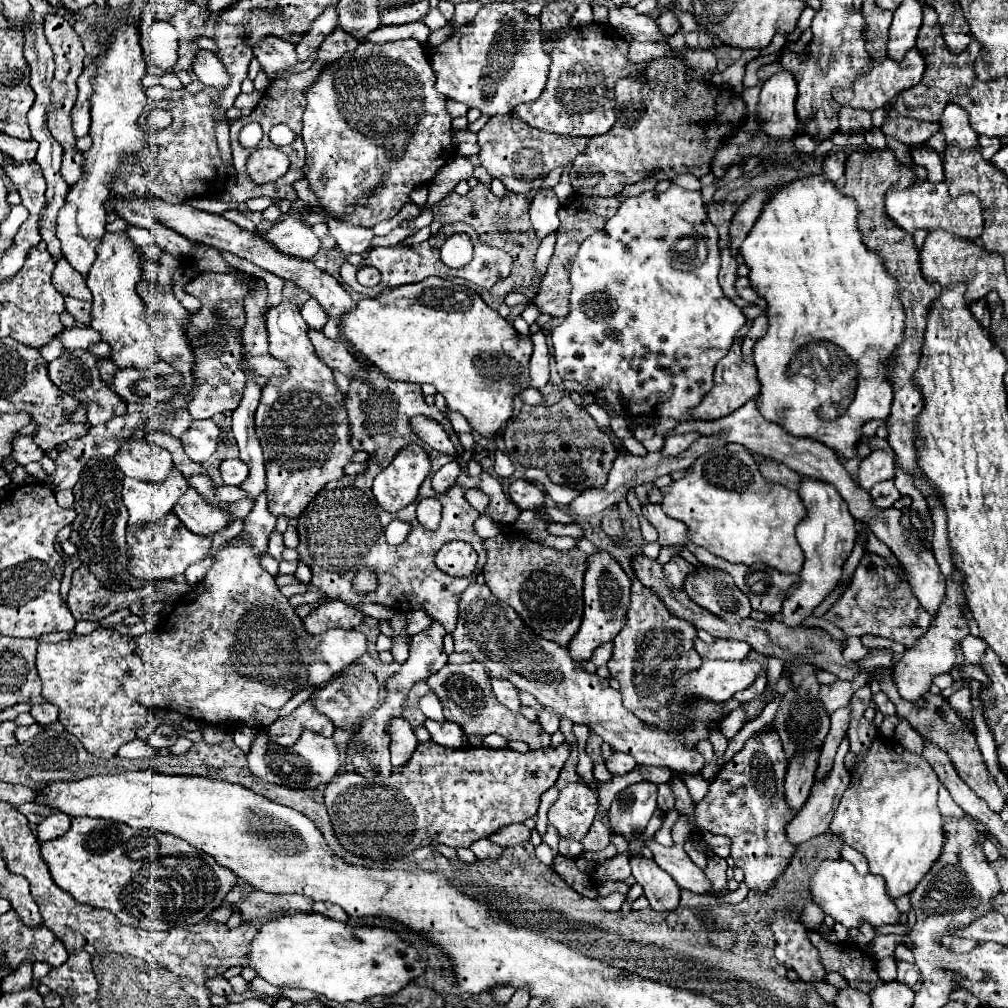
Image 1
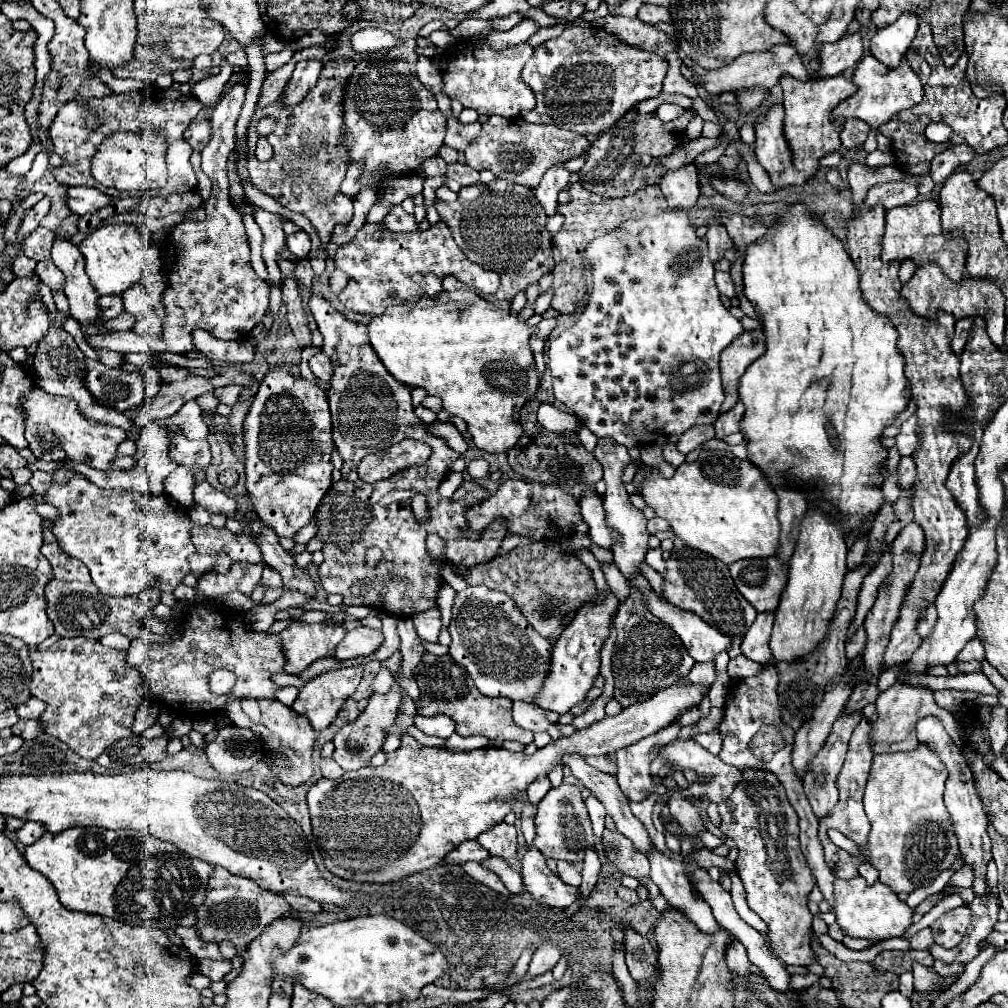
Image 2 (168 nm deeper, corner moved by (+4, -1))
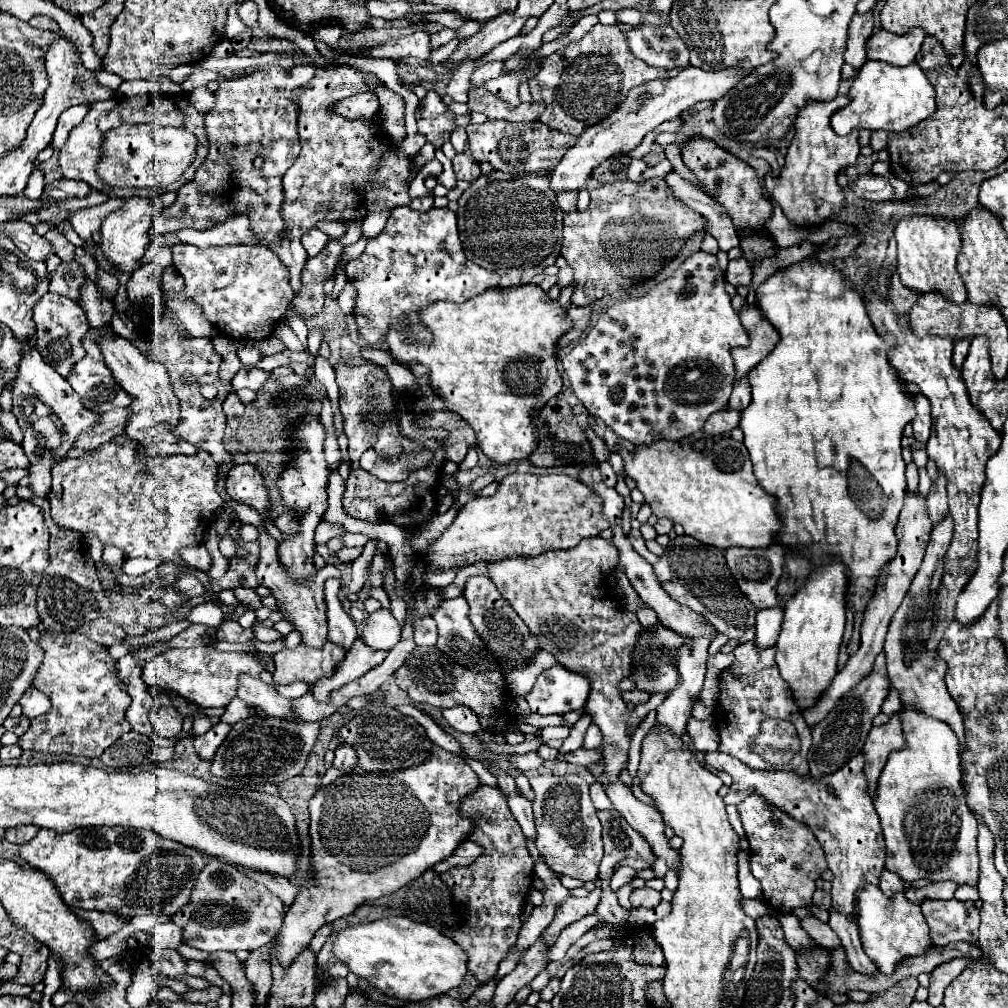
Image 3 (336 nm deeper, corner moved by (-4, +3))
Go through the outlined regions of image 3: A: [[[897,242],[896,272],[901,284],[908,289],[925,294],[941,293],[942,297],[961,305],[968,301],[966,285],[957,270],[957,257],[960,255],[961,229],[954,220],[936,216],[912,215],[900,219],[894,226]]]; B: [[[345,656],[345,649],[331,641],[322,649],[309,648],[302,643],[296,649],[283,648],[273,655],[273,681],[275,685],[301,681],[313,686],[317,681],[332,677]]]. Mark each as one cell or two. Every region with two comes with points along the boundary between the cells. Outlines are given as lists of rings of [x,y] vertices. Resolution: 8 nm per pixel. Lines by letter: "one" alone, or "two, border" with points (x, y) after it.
A: one
B: one

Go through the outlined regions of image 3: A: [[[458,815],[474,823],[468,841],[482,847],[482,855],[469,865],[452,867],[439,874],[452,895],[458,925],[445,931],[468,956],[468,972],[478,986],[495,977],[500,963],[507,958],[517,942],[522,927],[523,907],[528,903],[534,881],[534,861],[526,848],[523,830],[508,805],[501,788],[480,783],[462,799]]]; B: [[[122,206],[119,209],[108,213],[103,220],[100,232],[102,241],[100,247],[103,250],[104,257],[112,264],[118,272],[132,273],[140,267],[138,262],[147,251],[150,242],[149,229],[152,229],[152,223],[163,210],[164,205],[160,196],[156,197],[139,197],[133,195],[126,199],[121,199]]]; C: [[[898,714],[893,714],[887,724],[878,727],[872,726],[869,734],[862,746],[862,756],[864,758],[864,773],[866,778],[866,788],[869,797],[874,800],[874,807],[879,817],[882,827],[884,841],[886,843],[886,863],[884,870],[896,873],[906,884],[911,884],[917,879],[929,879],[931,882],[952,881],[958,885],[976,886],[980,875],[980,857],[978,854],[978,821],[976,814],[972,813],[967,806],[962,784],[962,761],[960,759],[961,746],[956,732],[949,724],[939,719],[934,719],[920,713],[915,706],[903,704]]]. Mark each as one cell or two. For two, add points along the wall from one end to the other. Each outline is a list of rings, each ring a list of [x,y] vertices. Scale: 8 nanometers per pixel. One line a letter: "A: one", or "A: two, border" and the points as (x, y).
A: one
B: one
C: two, border (898, 713), (904, 745), (887, 756), (878, 776), (874, 799)

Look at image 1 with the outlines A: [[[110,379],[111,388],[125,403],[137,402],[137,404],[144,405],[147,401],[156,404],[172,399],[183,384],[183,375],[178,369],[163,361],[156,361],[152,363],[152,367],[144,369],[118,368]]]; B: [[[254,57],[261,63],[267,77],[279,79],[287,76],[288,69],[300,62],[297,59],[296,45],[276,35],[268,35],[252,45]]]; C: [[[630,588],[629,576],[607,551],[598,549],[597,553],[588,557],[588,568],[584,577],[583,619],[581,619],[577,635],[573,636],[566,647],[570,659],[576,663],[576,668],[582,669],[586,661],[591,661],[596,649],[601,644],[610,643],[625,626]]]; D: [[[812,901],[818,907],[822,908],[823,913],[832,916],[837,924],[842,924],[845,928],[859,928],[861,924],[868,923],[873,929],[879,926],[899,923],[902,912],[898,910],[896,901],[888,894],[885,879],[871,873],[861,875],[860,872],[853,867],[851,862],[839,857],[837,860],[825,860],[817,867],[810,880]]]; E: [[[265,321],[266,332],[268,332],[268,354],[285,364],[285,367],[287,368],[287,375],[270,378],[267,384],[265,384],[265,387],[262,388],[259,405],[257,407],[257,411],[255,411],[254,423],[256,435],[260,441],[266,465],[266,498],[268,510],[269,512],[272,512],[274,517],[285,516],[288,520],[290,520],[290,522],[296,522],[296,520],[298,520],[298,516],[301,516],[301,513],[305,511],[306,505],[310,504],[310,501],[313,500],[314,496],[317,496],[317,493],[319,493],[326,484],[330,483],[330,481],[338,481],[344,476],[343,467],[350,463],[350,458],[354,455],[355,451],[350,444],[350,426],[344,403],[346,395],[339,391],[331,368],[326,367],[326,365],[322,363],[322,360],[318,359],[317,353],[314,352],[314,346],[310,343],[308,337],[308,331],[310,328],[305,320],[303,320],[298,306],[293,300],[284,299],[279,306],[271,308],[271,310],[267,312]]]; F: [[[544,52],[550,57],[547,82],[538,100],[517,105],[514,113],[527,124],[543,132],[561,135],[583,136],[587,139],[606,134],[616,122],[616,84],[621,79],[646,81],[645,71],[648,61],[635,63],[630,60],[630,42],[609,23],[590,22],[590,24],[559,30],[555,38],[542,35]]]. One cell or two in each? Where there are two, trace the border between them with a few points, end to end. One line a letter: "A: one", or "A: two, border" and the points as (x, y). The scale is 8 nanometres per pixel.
A: one
B: one
C: one
D: one
E: one
F: one

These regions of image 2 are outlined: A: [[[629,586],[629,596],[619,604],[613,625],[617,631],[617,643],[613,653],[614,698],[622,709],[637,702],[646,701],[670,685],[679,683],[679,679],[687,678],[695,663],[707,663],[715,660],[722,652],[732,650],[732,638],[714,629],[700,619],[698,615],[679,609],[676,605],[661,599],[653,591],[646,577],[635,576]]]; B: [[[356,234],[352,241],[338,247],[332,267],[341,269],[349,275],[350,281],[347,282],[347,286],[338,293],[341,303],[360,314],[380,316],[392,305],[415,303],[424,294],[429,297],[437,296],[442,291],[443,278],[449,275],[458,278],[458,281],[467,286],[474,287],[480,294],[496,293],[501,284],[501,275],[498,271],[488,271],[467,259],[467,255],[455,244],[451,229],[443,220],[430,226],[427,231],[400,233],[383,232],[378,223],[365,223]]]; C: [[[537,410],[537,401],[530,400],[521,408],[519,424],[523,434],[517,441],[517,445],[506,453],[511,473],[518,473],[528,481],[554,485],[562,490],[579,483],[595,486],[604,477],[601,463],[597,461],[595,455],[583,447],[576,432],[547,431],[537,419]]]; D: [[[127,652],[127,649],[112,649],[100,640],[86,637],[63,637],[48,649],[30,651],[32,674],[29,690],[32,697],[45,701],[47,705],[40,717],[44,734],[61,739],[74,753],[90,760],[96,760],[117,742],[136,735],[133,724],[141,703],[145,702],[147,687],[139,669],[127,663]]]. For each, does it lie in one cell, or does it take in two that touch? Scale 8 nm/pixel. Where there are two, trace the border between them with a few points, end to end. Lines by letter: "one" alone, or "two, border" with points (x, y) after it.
A: two, border (629, 583), (642, 594), (648, 609), (677, 635), (695, 662)
B: one
C: one
D: one

